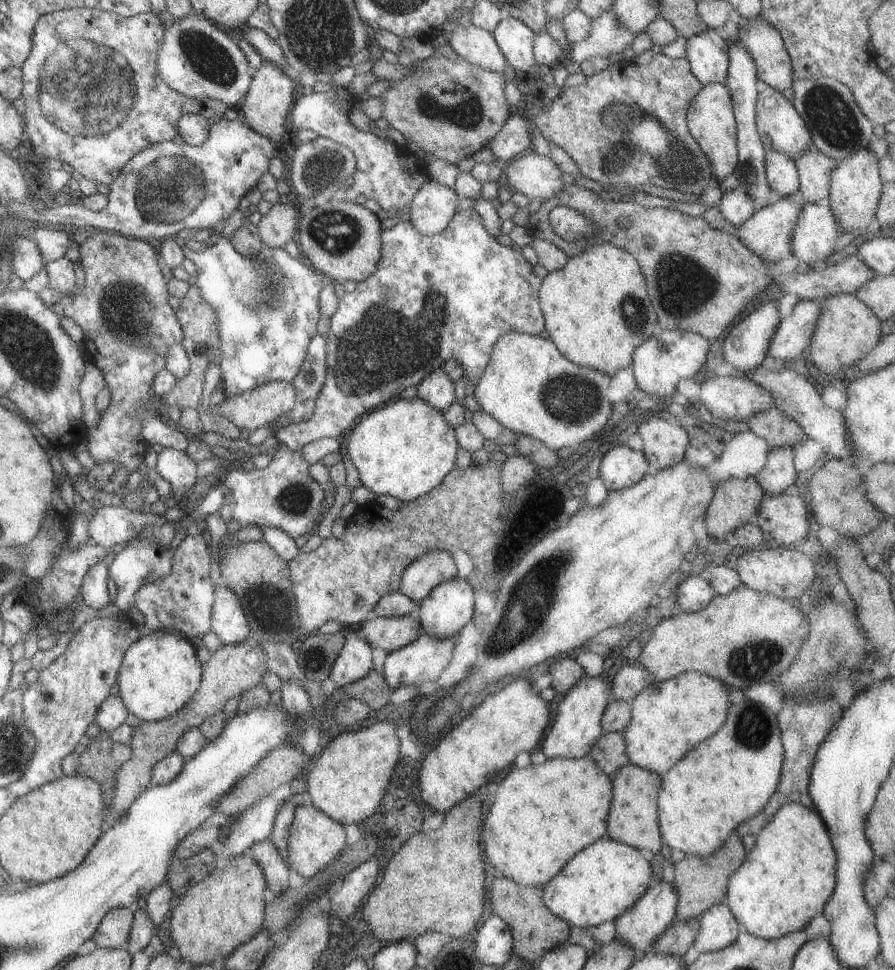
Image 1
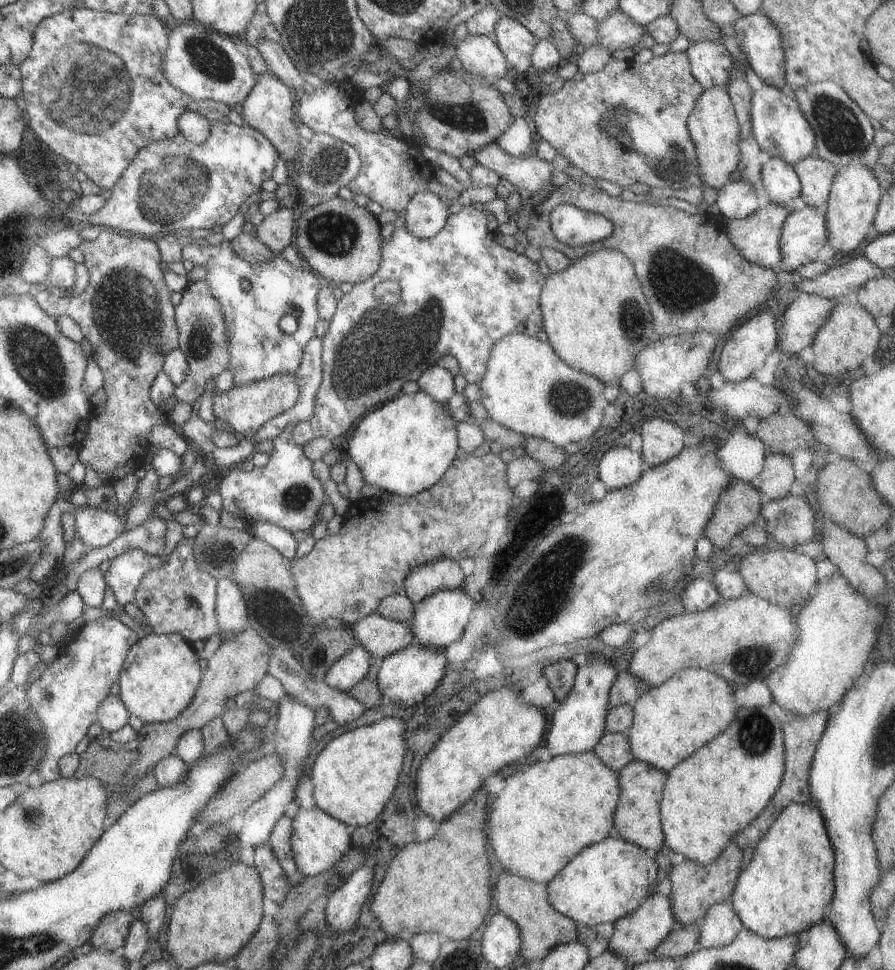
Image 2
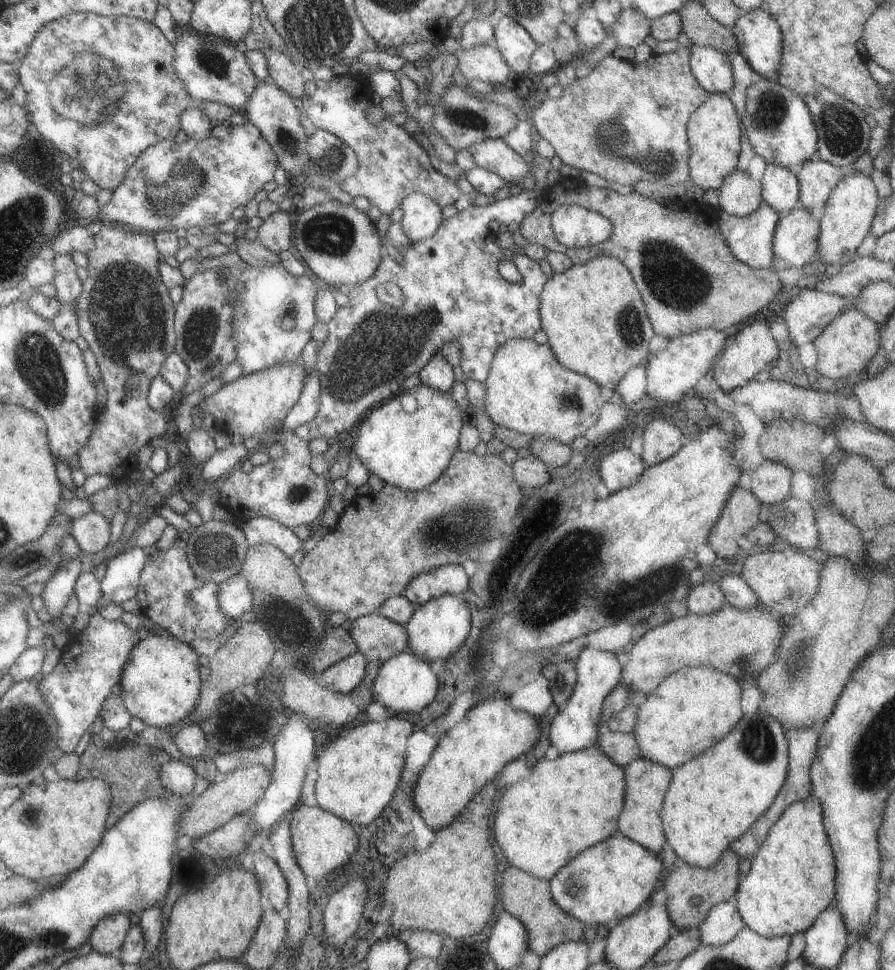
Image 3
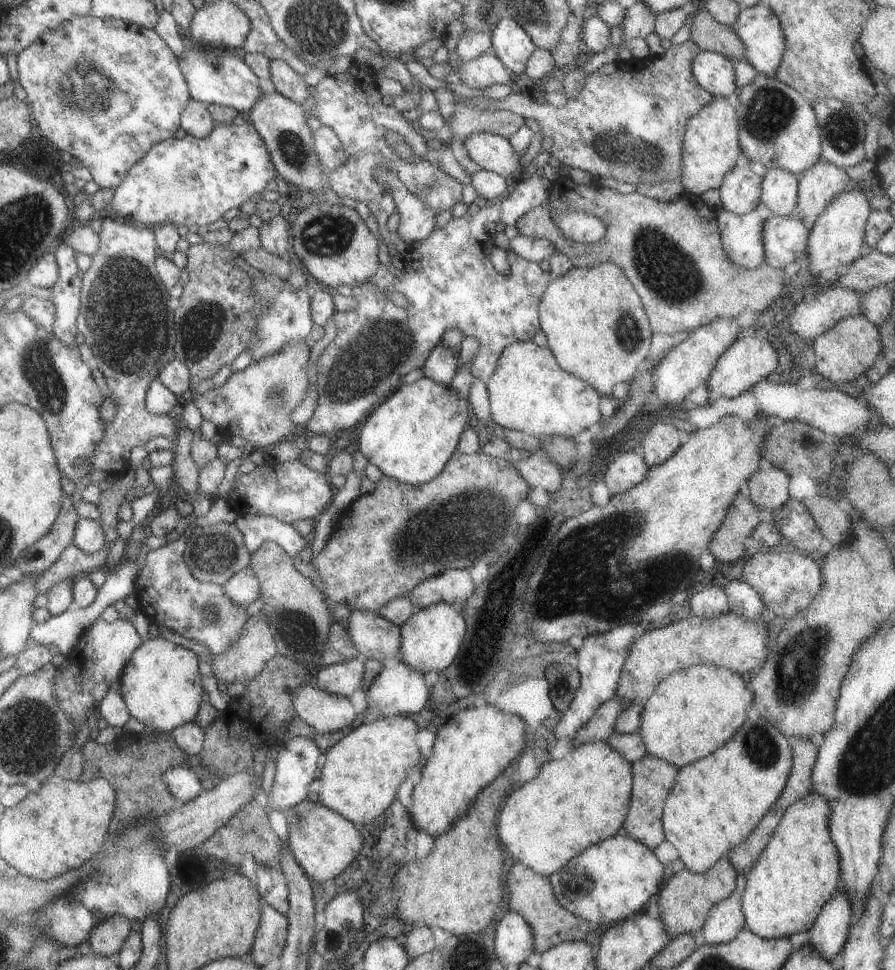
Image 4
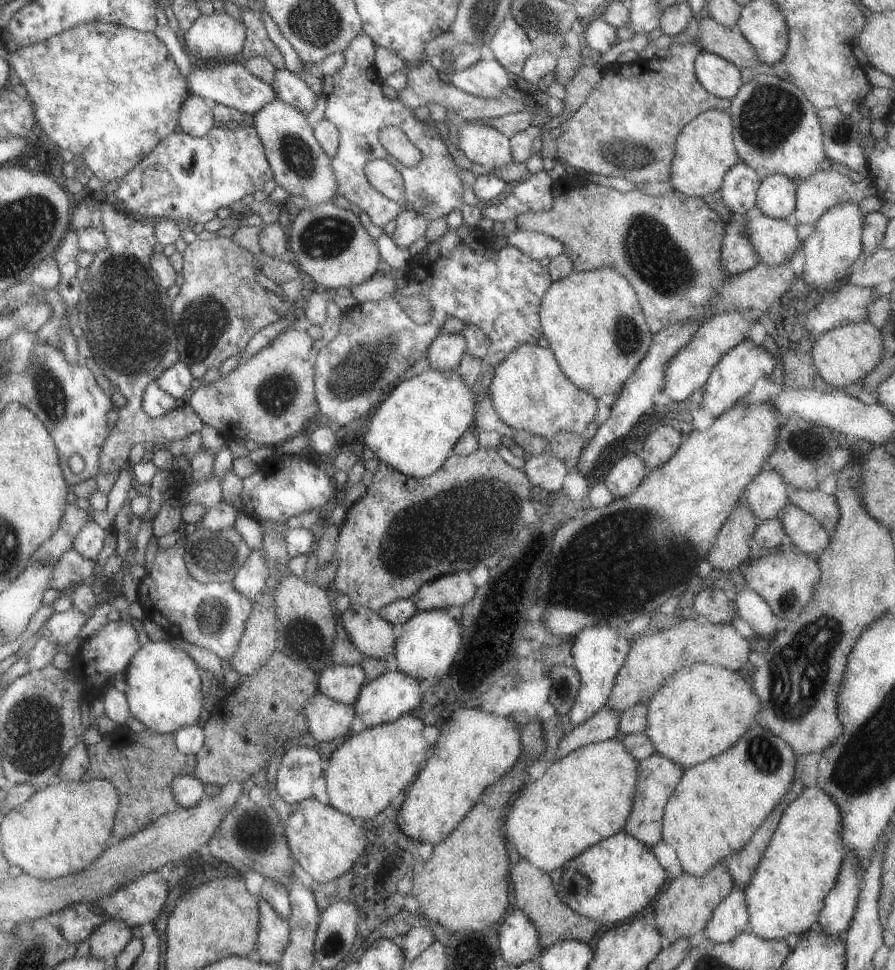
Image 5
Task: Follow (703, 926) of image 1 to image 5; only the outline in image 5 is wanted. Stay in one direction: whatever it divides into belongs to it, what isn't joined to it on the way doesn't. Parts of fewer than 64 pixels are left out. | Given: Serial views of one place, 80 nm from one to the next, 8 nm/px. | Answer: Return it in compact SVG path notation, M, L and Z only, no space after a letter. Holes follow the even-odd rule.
M734 886L713 909L703 935L714 943L726 943L747 931L747 928L748 910L744 902L744 890Z

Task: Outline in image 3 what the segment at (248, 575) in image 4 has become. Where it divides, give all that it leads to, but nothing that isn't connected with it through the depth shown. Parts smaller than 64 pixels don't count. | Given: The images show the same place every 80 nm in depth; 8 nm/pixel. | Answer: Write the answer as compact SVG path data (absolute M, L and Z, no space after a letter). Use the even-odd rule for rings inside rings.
M231 576L224 582L217 584L217 608L223 616L229 618L229 622L239 620L245 612L250 611L253 603L251 589L241 576Z

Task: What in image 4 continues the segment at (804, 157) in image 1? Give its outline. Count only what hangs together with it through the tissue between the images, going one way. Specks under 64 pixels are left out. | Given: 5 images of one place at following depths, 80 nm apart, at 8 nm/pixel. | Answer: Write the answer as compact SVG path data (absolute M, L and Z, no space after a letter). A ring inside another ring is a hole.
M821 159L797 176L796 208L792 214L812 227L833 196L853 186L846 170Z

